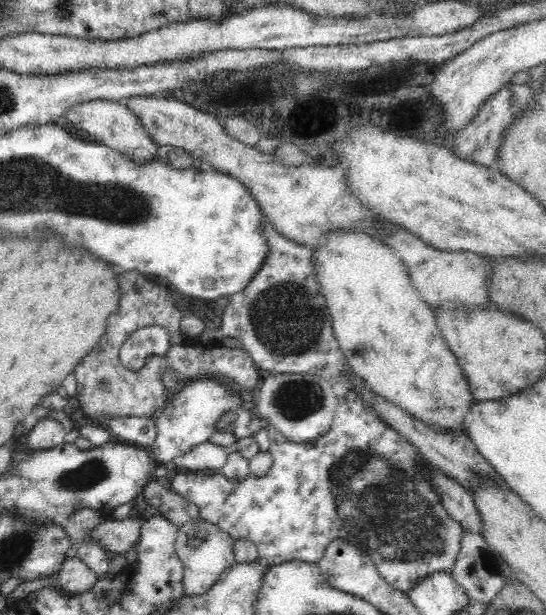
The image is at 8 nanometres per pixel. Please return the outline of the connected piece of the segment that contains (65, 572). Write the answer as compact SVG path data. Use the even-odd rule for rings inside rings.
M76 557L63 563L59 575L58 586L68 594L90 591L98 580L98 575Z

